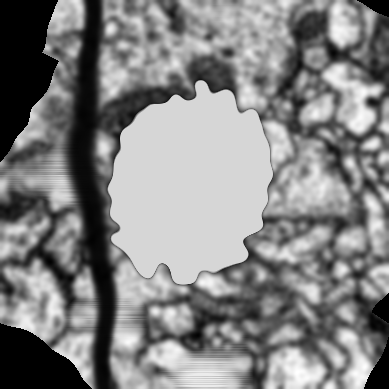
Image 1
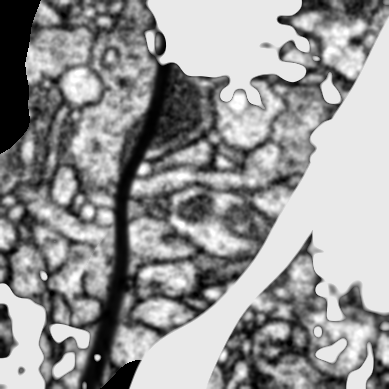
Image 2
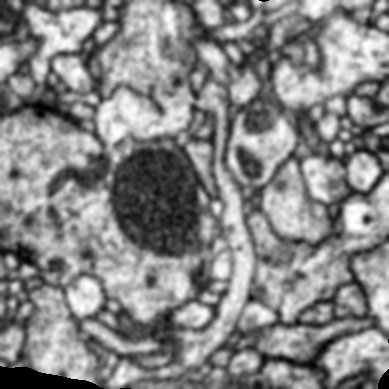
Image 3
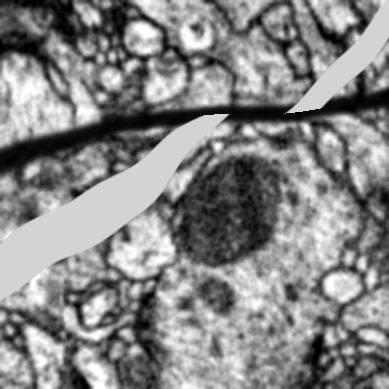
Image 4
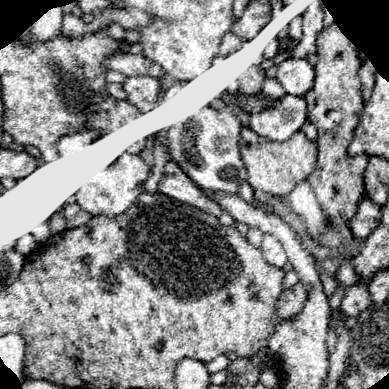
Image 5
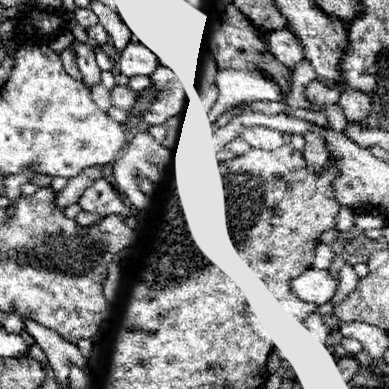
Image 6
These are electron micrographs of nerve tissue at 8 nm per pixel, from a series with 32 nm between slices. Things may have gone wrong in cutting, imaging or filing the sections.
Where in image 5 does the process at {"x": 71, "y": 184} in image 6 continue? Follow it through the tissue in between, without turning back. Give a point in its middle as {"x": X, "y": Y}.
{"x": 129, "y": 65}

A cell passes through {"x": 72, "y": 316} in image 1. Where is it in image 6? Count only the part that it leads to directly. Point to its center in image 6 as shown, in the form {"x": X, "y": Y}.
{"x": 256, "y": 6}

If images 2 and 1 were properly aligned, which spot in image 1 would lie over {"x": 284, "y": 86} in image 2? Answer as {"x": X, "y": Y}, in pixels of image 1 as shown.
{"x": 299, "y": 134}

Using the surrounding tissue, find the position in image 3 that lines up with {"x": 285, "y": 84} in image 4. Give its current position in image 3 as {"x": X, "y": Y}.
{"x": 295, "y": 294}

